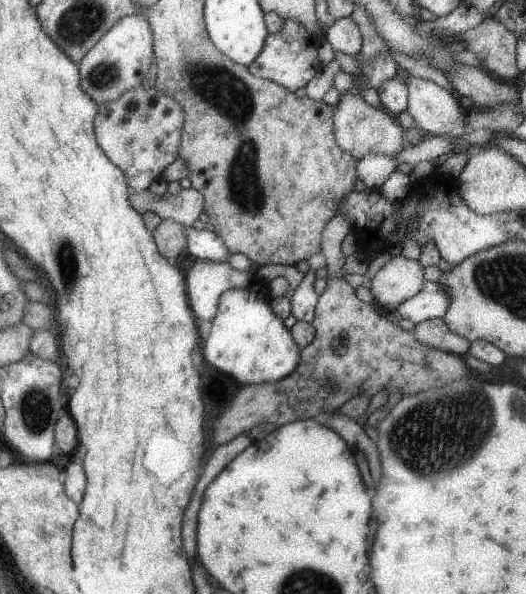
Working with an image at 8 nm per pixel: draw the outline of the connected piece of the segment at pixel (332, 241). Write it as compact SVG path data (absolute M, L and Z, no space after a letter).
M337 215L326 224L321 237L321 254L326 257L327 277L344 277L343 266L347 256L341 249L342 241L348 233L352 232L352 223L344 217Z

